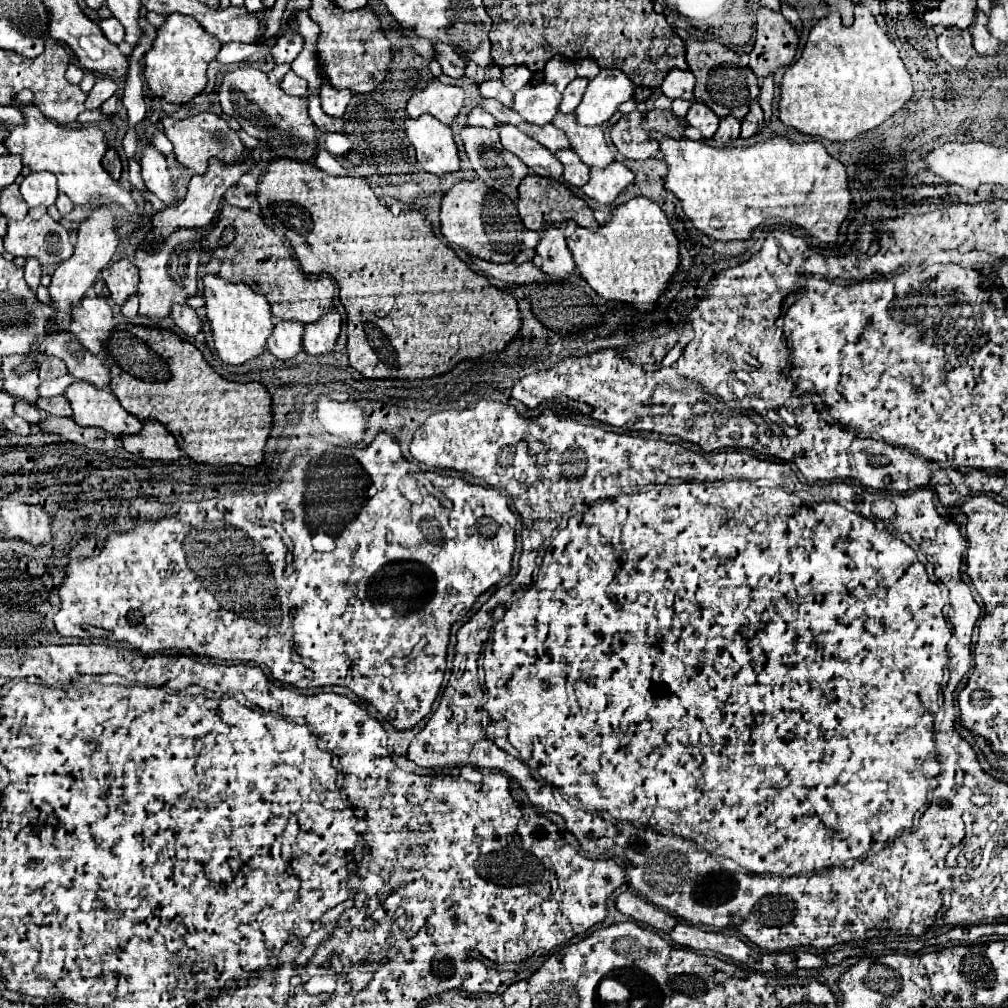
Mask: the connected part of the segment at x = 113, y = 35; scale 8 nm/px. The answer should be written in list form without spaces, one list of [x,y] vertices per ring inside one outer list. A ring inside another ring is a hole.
[[[107,18],[107,20],[101,20],[99,26],[101,26],[103,34],[107,36],[107,40],[111,40],[113,44],[121,44],[121,42],[123,42],[125,32],[123,32],[123,26],[121,26],[119,20],[115,20],[115,18]]]

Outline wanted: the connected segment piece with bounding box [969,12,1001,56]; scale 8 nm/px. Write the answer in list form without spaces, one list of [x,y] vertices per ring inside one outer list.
[[[977,12],[977,20],[973,22],[973,28],[969,28],[969,32],[973,36],[973,44],[979,56],[995,56],[1001,52],[1001,42],[991,36],[987,28],[987,16],[983,12]]]

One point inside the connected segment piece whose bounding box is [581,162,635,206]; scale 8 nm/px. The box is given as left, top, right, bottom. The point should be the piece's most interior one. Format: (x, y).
(606, 184)

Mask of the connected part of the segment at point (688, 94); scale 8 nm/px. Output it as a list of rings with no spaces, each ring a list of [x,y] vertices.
[[[671,70],[671,72],[665,76],[661,90],[663,90],[663,94],[665,94],[667,98],[671,98],[671,100],[673,100],[673,98],[693,100],[693,84],[695,84],[695,76],[693,76],[689,70],[685,70],[685,72],[681,72],[681,70]]]

